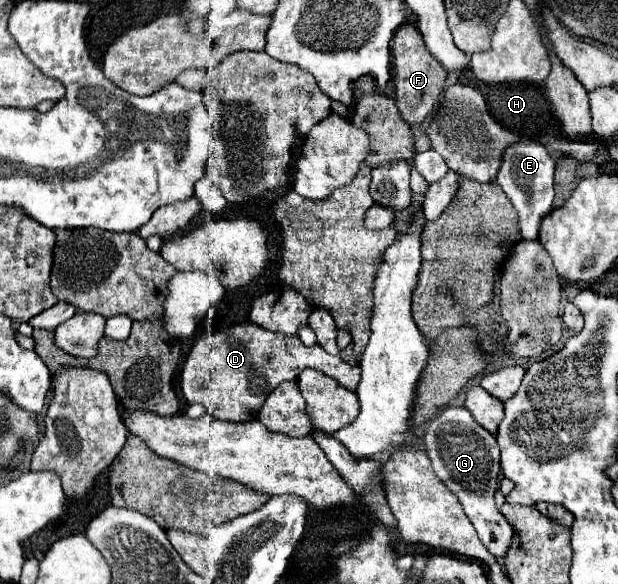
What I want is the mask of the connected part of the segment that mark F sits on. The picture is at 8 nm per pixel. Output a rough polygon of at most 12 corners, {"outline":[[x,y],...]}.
{"outline":[[410,22],[396,28],[394,100],[402,120],[420,124],[444,88]]}

